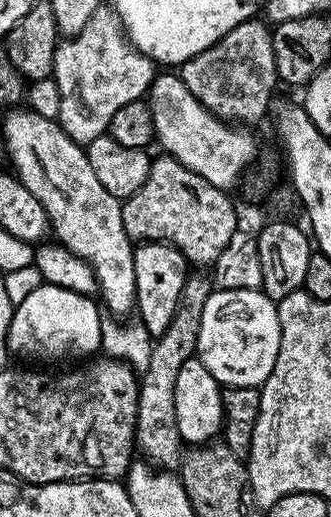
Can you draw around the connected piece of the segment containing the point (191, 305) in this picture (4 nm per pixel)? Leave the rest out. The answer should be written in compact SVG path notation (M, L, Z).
M204 272L189 273L184 282L182 296L178 296L178 308L174 308L174 320L170 320L170 328L162 332L152 343L150 364L139 375L140 391L138 392L138 416L136 417L136 440L145 459L151 465L169 472L175 471L182 457L182 439L178 432L178 420L174 416L174 384L178 380L178 372L186 360L196 354L198 344L198 328L202 324L202 308L206 308L206 300L212 295L214 282Z

